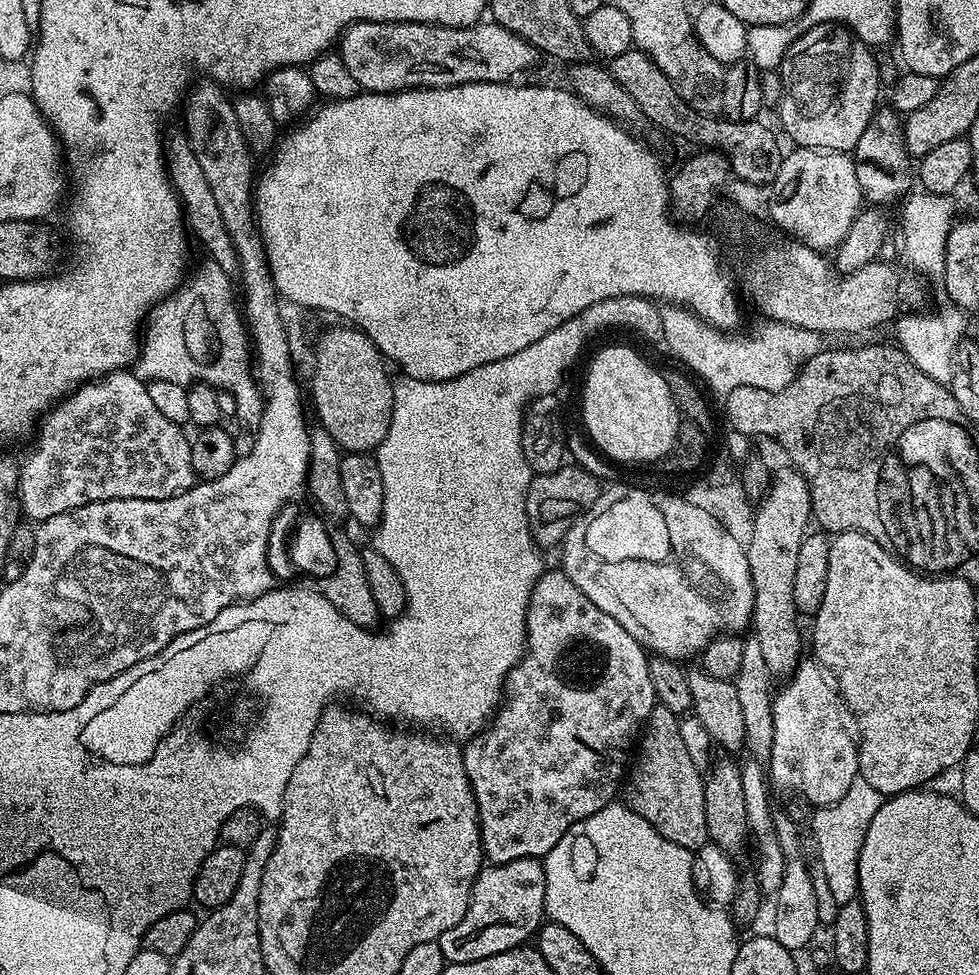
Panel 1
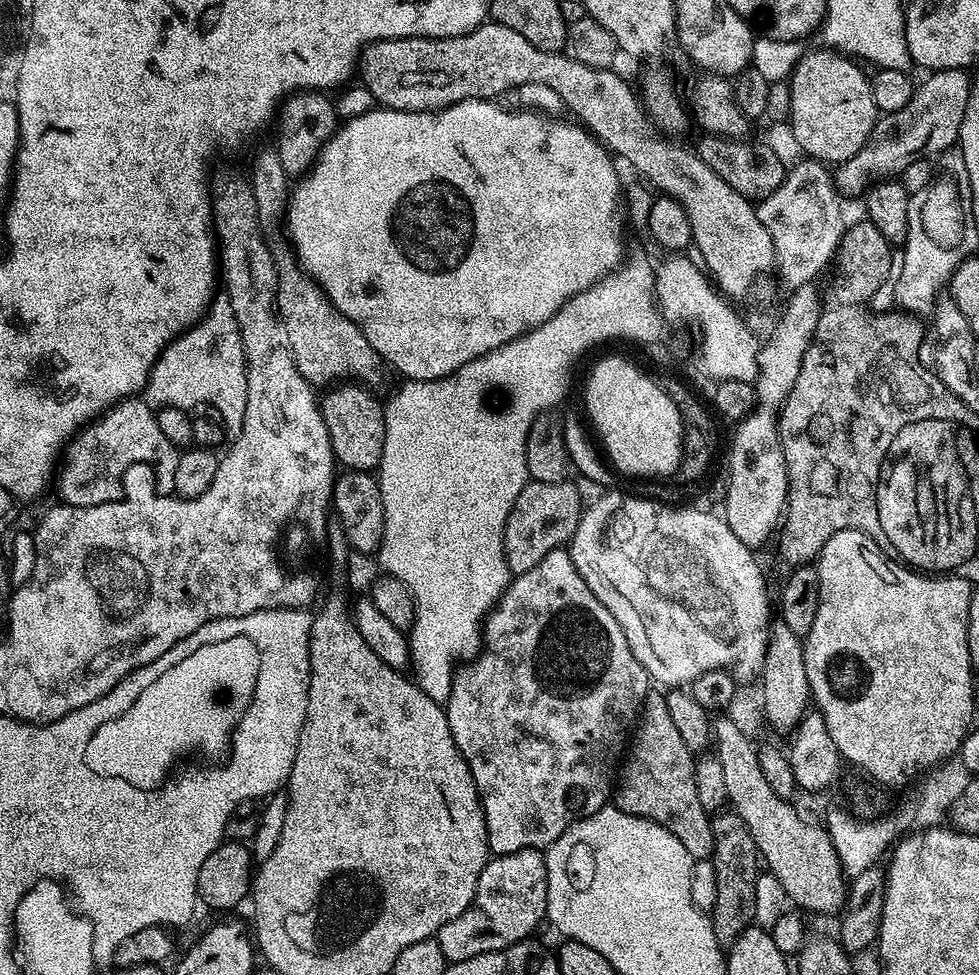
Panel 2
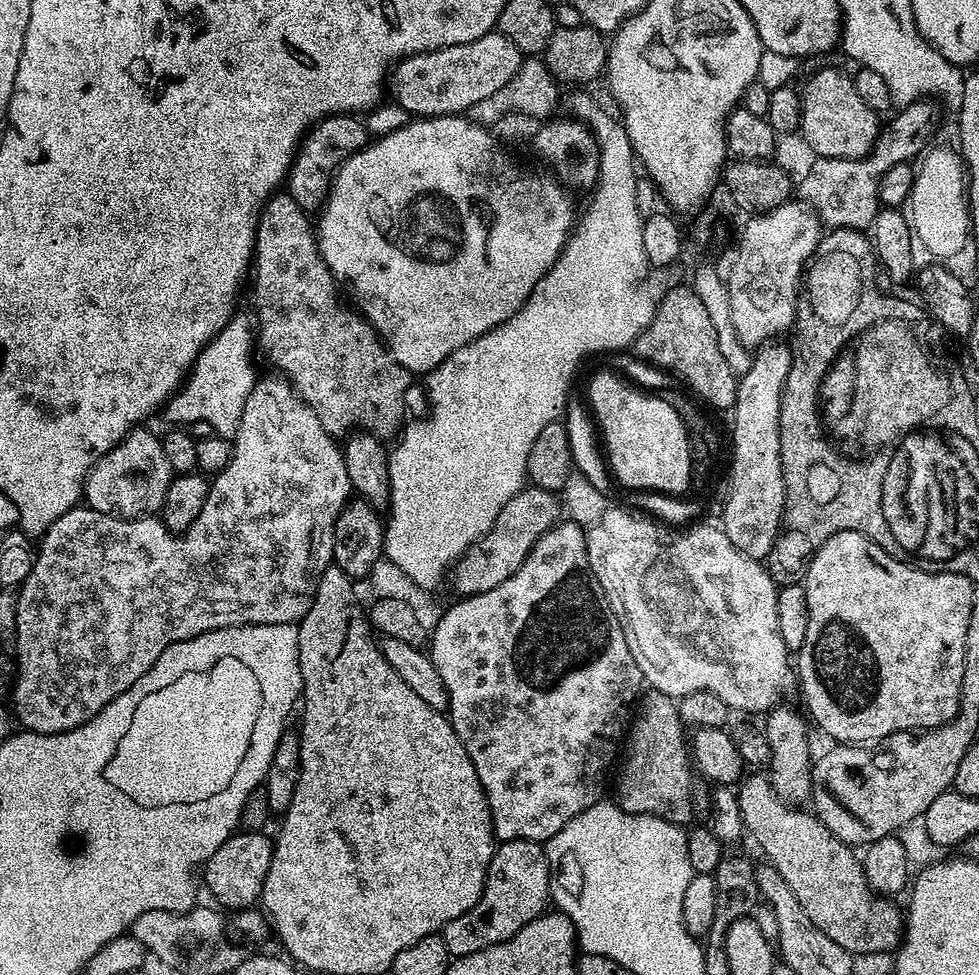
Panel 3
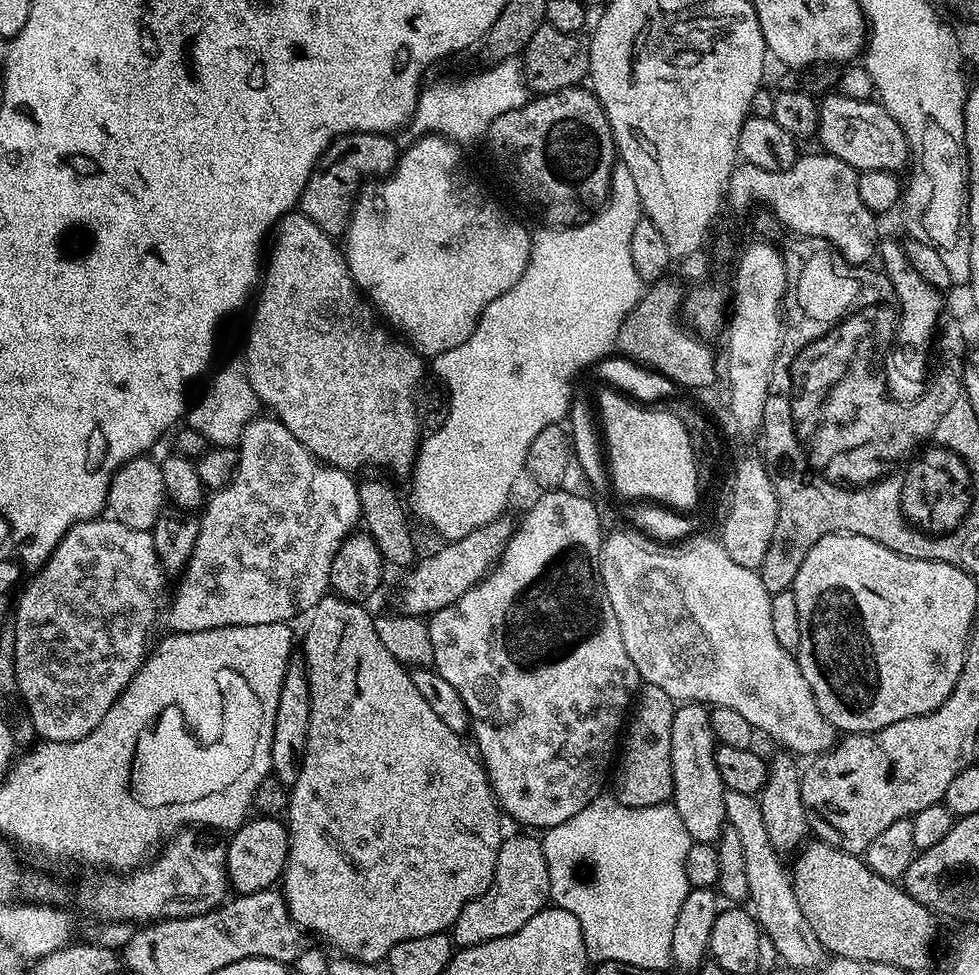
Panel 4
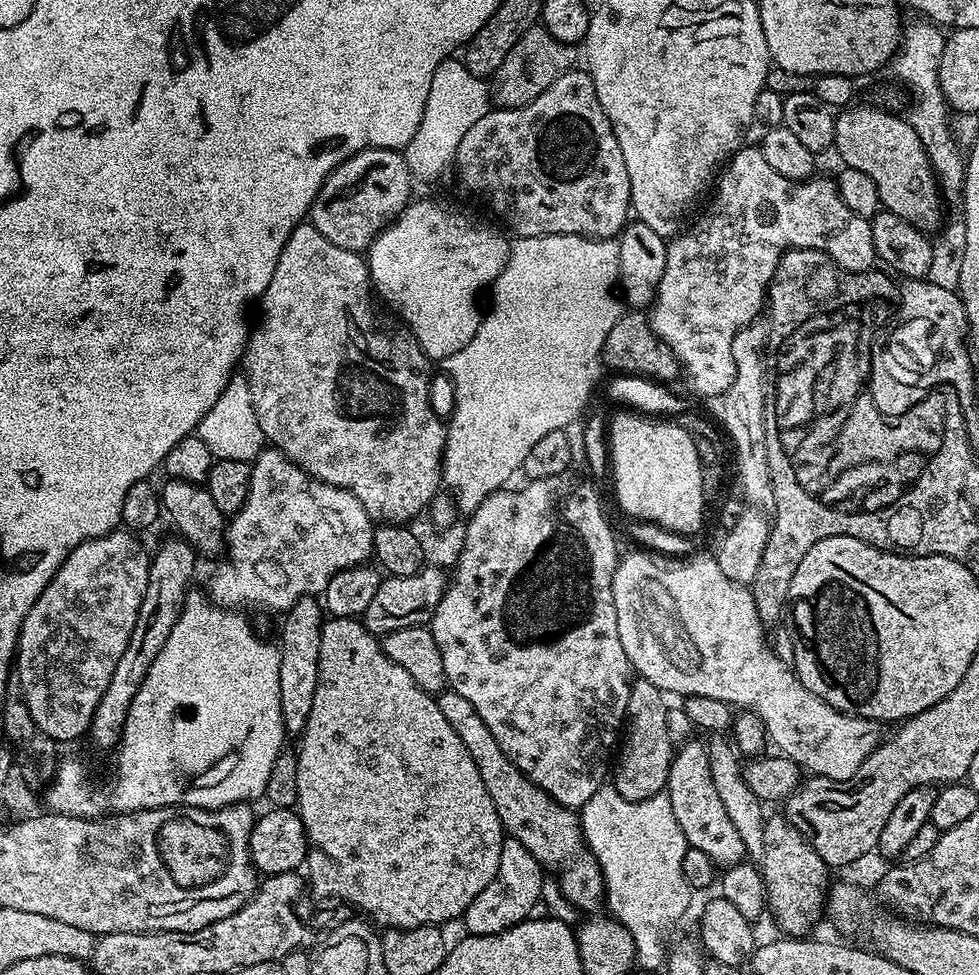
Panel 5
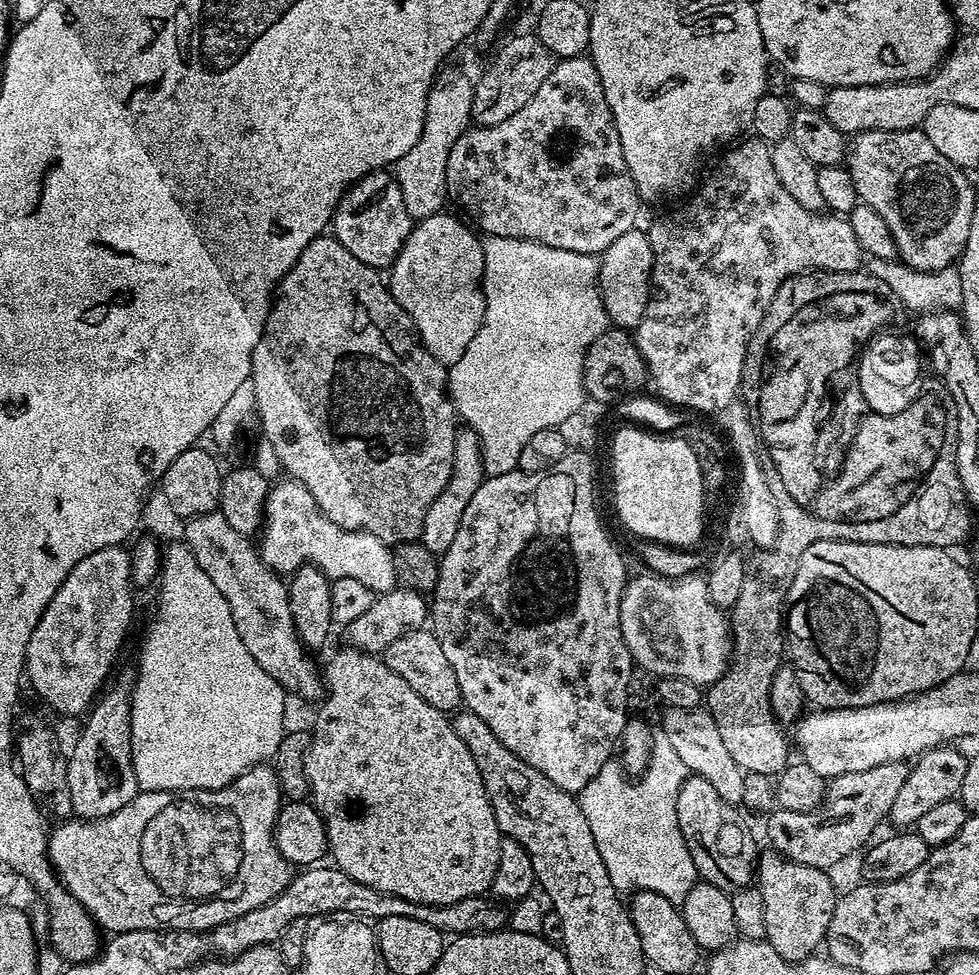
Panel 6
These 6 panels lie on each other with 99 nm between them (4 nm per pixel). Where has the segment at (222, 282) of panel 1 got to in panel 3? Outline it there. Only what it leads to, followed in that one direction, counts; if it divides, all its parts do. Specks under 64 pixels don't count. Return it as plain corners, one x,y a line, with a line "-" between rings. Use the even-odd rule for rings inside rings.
233,314
224,329
200,351
182,387
173,392
168,403
164,405
162,416
172,423
169,425
180,426
185,423
184,400
212,400
208,404
206,419
212,423
213,433
225,438
235,437
242,422
244,400
250,398
250,390
258,379
258,373
252,369
254,324
249,317
248,321
246,317
240,315

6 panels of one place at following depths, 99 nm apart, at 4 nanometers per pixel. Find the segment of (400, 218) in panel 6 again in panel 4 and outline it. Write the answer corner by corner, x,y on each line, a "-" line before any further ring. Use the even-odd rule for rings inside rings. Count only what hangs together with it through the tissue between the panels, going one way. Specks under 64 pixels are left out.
351,132
349,136
339,136
316,163
313,174
300,195
299,211
329,236
343,237
348,231
354,197
362,181
377,174
387,174
395,169
402,148
392,140
395,139
391,135
382,132
-
375,172
380,173
375,174
-
363,176
368,177
363,178

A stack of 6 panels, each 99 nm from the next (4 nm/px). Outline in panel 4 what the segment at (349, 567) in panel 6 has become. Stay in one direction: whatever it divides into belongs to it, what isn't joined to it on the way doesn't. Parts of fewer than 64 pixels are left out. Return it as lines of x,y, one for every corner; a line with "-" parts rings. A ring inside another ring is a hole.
268,414
257,415
246,426
246,430
242,434
240,443
238,445
238,451
240,453
240,461
236,467
236,474
231,483
225,484
223,488
213,491
211,495
207,497
206,503
203,505
202,513
199,517
200,521
200,533
198,534
198,542
194,546
194,554
190,558
190,562
183,570
182,575
179,577
180,585
176,588
176,593
172,596
172,605
168,608
168,624
169,629
172,632
197,632
198,630
214,630
215,628
225,628
226,626
262,626
263,624
282,624
285,622
292,622
295,616
303,617
305,614
311,612
312,608
322,599
329,591
328,587
328,575
330,574
330,566
334,562
334,554
338,554
338,548
342,546
342,542
347,536
352,535
354,529
361,523
362,517
360,515
360,503
358,502
358,490
356,489
357,481
353,479
349,473
342,471
340,468
332,468
329,464
322,463
313,452
306,450
306,446
302,446
302,442
298,442
298,438
294,438
294,434
290,434
290,430
286,430
286,426
283,422
273,418

